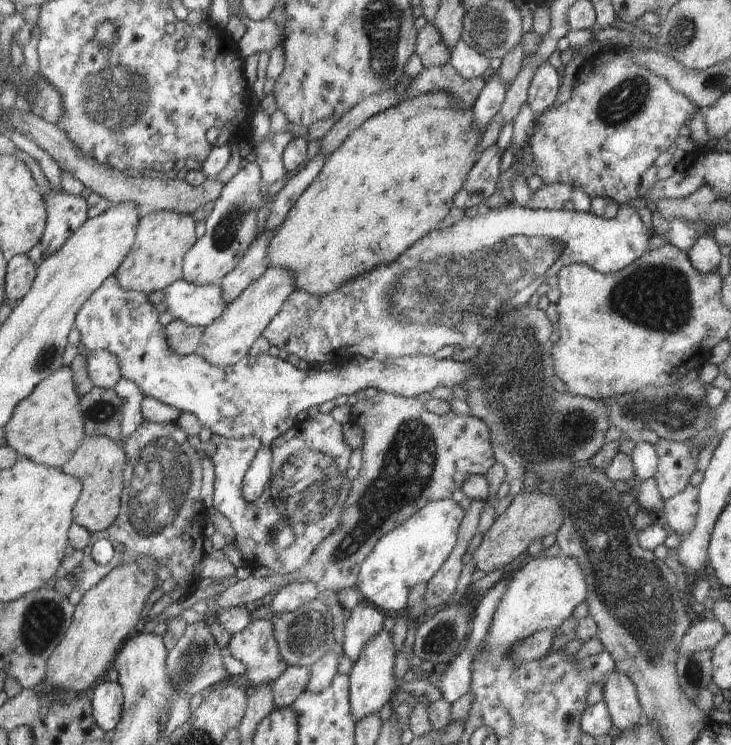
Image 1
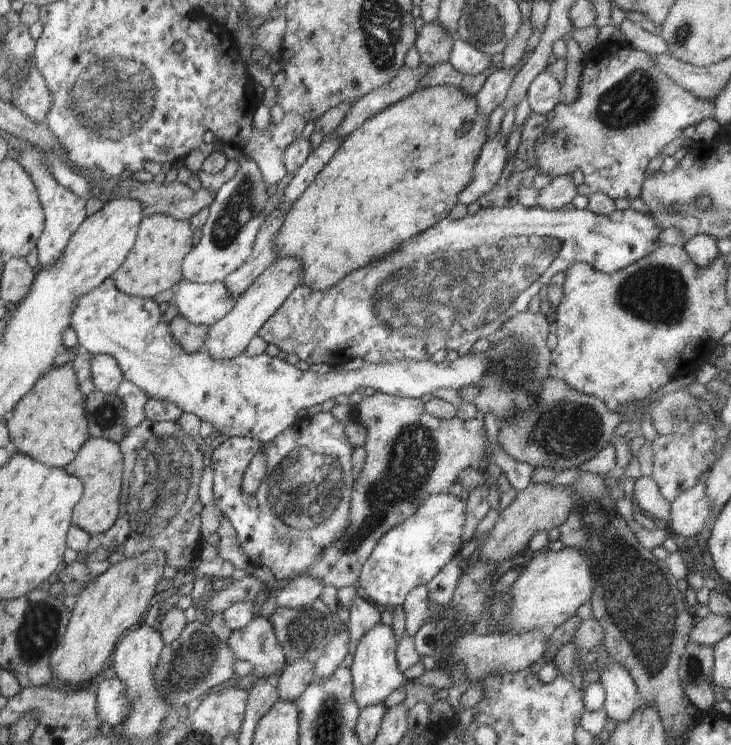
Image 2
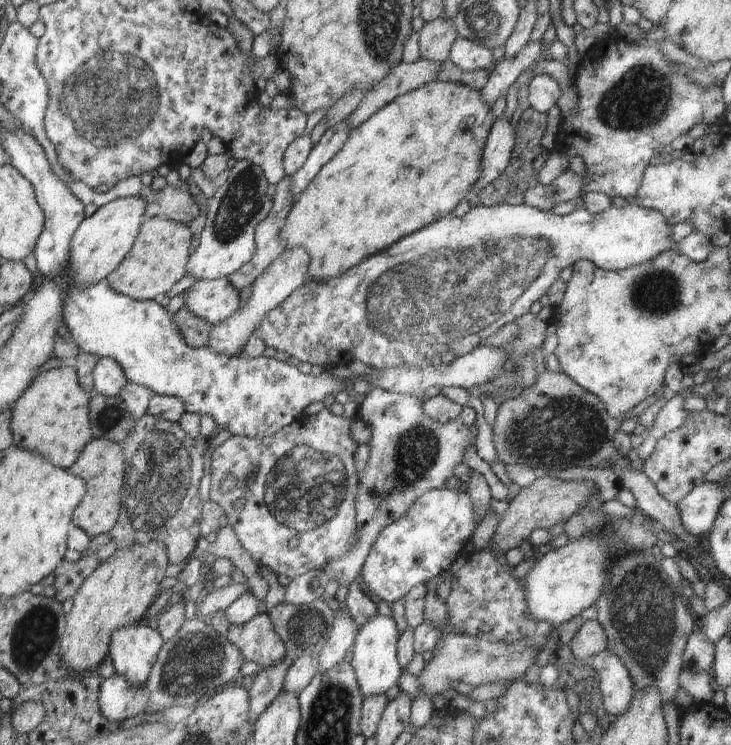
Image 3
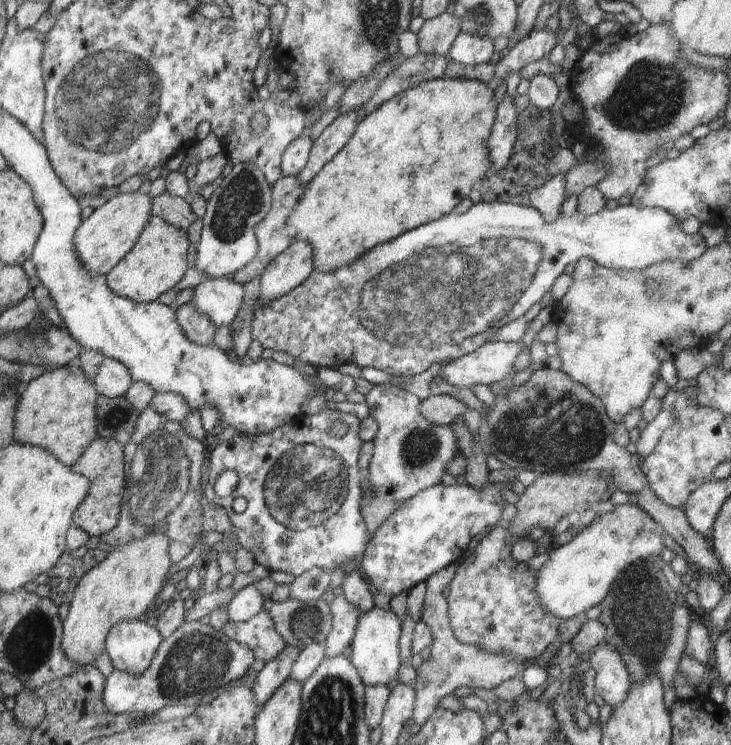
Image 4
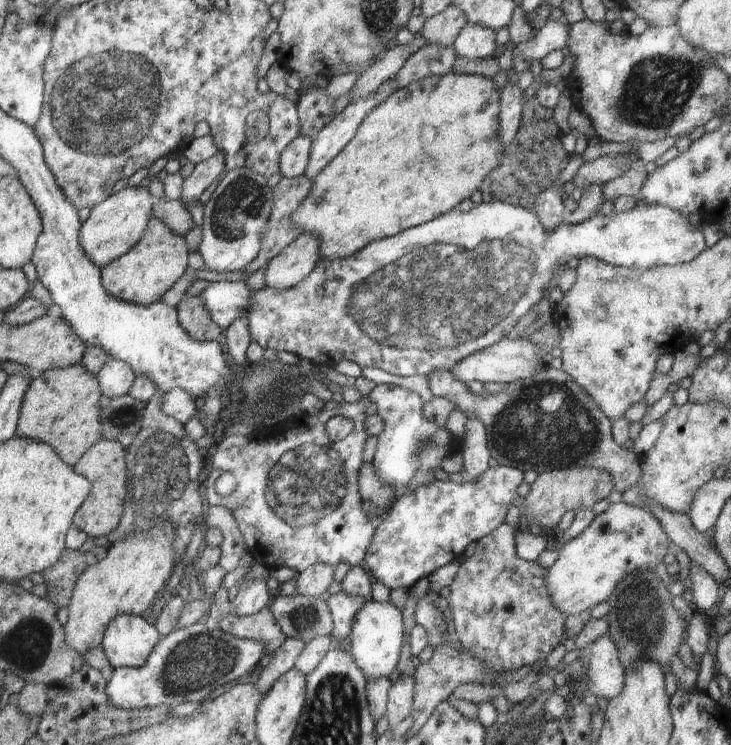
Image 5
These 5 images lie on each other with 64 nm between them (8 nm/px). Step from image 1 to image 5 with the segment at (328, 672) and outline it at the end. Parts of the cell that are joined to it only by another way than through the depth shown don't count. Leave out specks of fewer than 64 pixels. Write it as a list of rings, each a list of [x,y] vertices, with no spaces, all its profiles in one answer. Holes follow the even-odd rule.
[[[343,591],[330,595],[327,606],[333,619],[331,646],[339,648],[340,644],[350,637],[356,614],[363,608],[365,601],[362,597],[350,597]]]

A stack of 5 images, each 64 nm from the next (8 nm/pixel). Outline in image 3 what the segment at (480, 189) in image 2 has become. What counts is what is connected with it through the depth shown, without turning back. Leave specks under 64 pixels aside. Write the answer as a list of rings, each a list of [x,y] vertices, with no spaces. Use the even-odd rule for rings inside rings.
[[[504,111],[500,118],[496,118],[491,126],[486,146],[482,151],[482,176],[472,186],[476,192],[480,188],[486,188],[490,182],[494,182],[510,164],[512,149],[515,145],[514,128],[511,125],[511,118],[505,118]]]

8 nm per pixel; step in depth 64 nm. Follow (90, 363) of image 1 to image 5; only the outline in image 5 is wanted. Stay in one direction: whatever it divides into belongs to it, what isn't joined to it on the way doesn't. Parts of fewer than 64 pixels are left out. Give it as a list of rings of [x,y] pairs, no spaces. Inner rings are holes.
[[[110,357],[95,378],[103,396],[118,398],[128,395],[136,376],[128,364]]]

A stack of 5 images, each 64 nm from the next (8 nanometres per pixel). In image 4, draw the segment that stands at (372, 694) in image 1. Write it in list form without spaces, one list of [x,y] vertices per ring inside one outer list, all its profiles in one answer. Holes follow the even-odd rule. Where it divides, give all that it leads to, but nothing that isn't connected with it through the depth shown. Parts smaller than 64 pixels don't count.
[[[374,606],[370,612],[360,613],[358,624],[351,642],[352,664],[358,670],[358,676],[362,678],[364,686],[388,686],[395,684],[400,668],[400,635],[401,622],[391,609],[386,610]]]

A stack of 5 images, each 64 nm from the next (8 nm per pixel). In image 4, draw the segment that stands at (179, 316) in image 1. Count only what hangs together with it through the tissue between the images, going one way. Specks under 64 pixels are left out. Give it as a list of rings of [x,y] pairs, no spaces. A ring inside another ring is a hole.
[[[225,277],[196,285],[192,304],[219,326],[230,326],[244,300],[244,285]]]

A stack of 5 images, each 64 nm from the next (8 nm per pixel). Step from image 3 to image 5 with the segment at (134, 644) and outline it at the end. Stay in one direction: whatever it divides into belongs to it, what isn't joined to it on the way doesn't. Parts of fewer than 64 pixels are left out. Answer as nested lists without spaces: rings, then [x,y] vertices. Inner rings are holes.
[[[123,615],[110,622],[103,637],[102,648],[113,669],[119,667],[138,669],[145,666],[161,638],[155,626],[148,624],[145,620],[145,616]]]

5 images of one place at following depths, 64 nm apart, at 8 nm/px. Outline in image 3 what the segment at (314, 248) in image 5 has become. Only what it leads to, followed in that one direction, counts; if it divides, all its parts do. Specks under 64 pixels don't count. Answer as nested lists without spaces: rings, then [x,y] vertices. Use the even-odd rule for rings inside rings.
[[[298,246],[298,248],[285,249],[280,256],[271,262],[256,280],[252,283],[252,294],[246,302],[242,302],[236,309],[236,312],[217,325],[213,325],[208,347],[212,348],[216,354],[226,354],[228,356],[240,355],[245,350],[252,332],[260,326],[260,322],[266,318],[266,314],[270,310],[274,310],[276,306],[280,306],[288,296],[300,288],[310,276],[308,276],[308,263],[310,256],[308,252]]]

